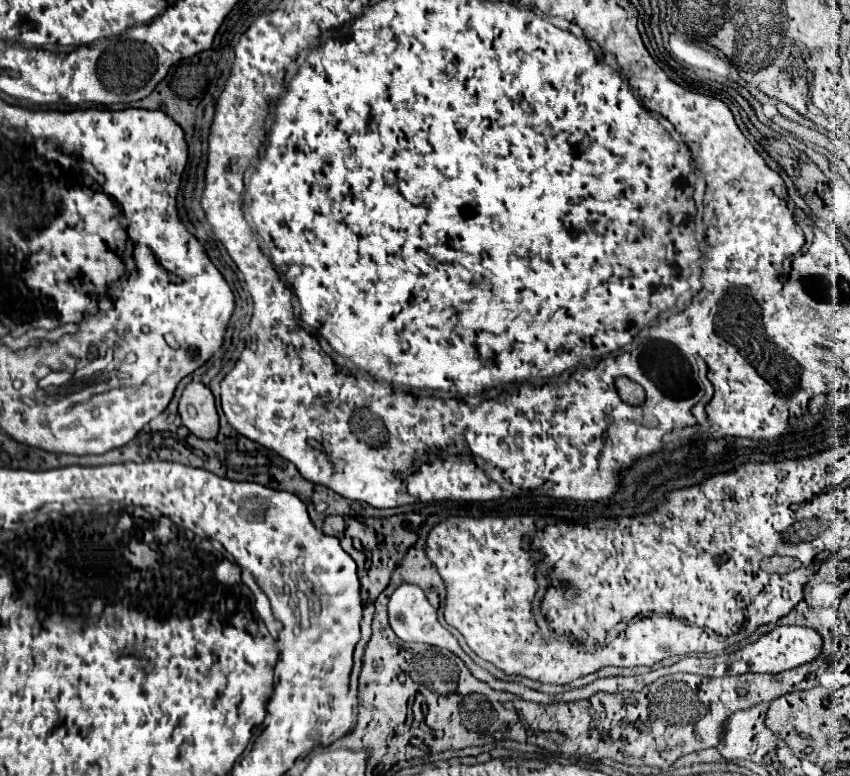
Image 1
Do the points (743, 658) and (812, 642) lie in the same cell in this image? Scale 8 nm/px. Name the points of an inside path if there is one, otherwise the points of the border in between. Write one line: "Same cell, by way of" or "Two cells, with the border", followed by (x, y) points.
Same cell, by way of (754, 650), (778, 647), (792, 633)

